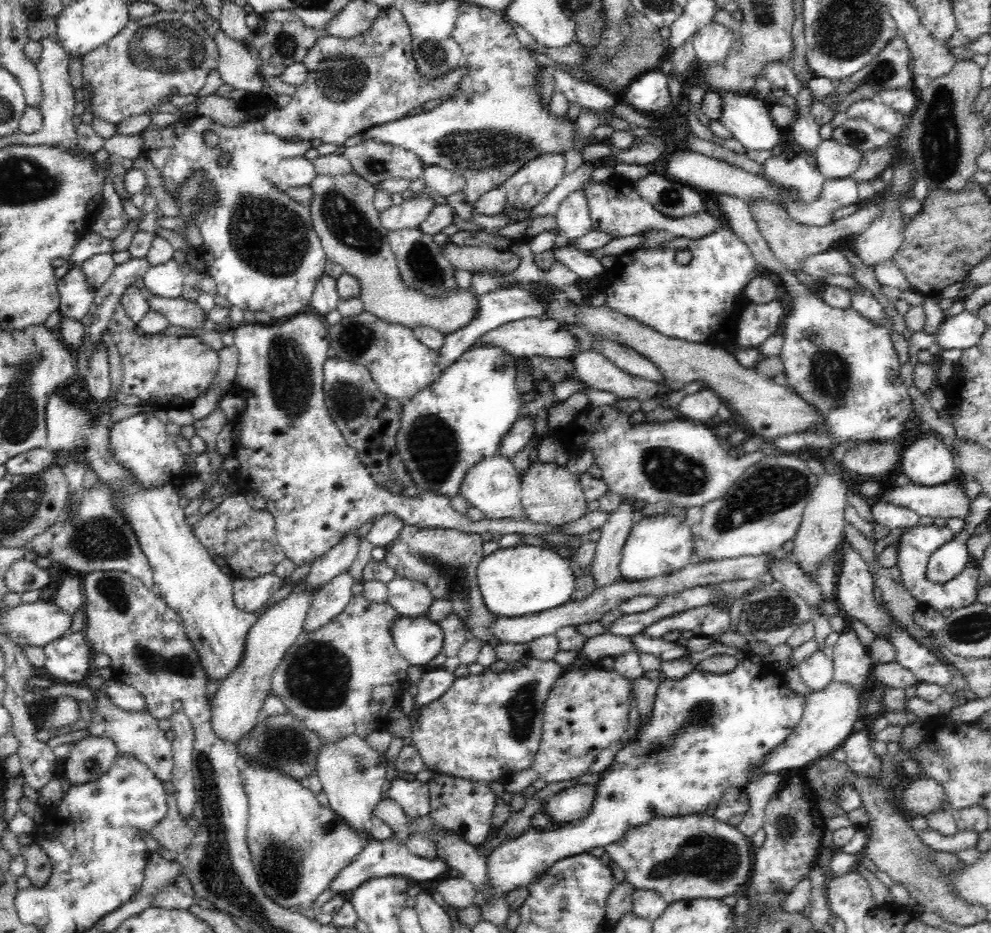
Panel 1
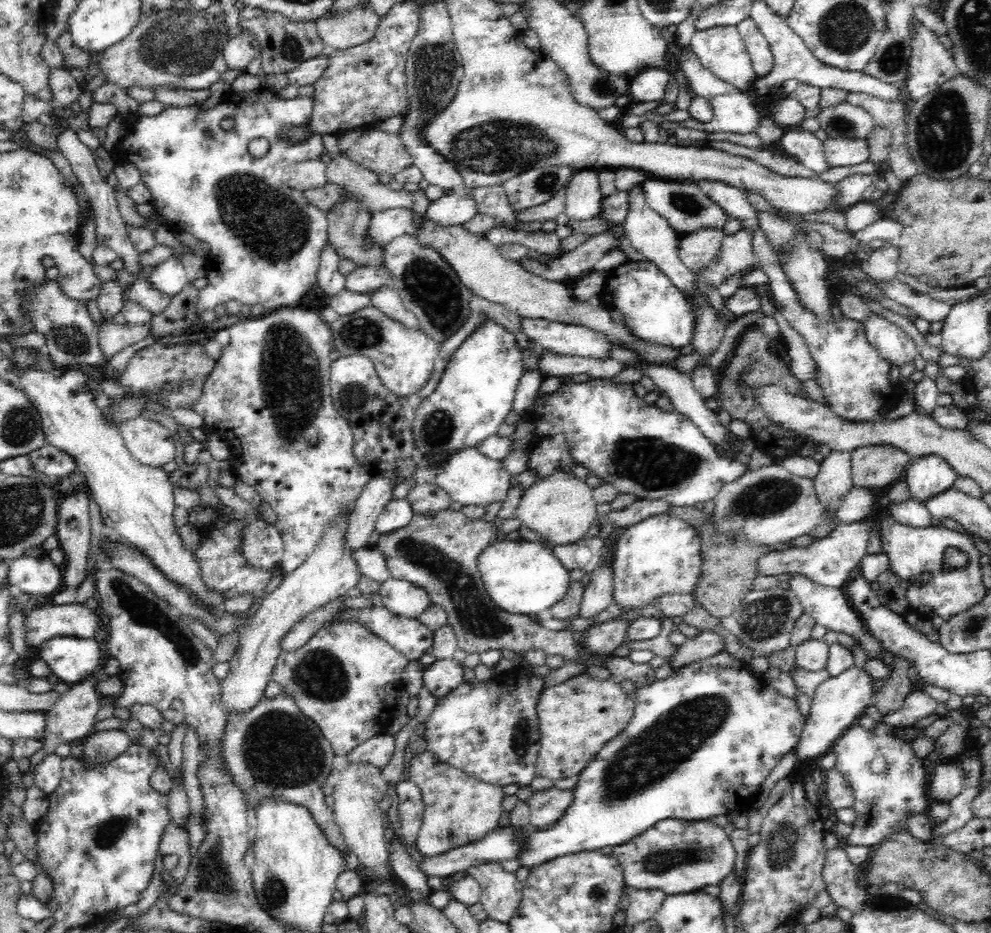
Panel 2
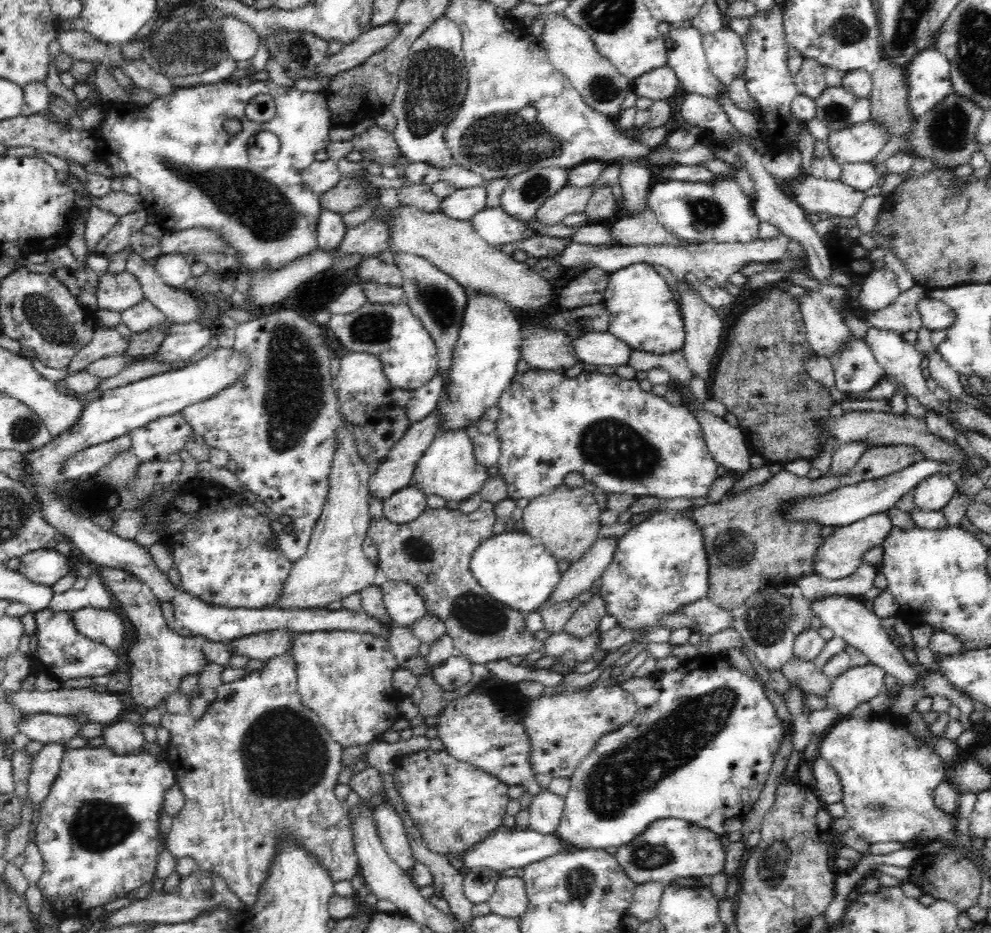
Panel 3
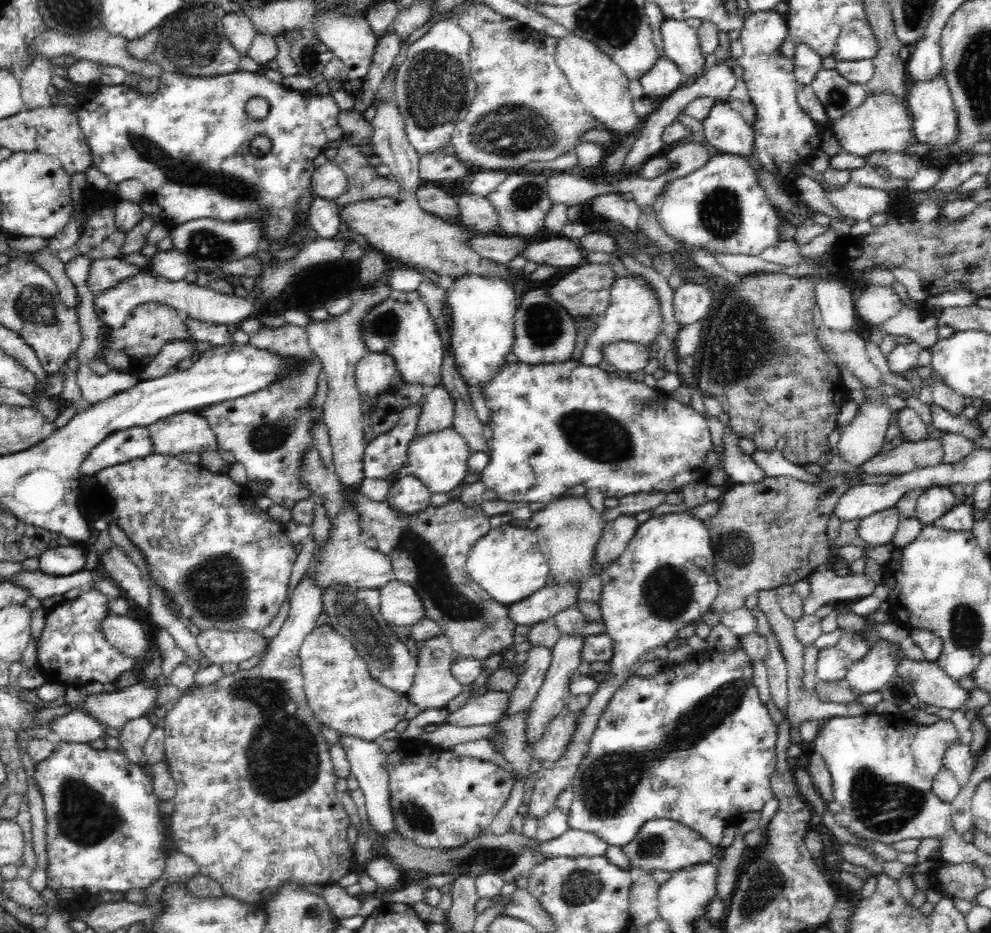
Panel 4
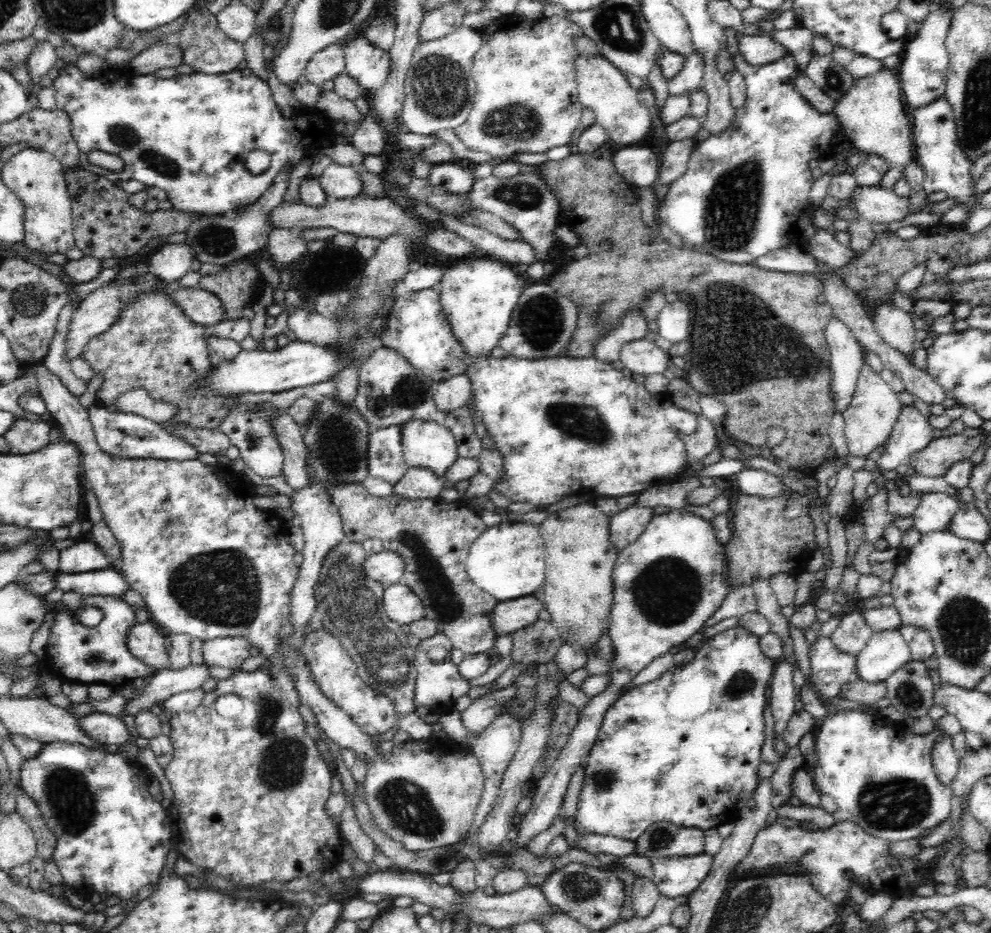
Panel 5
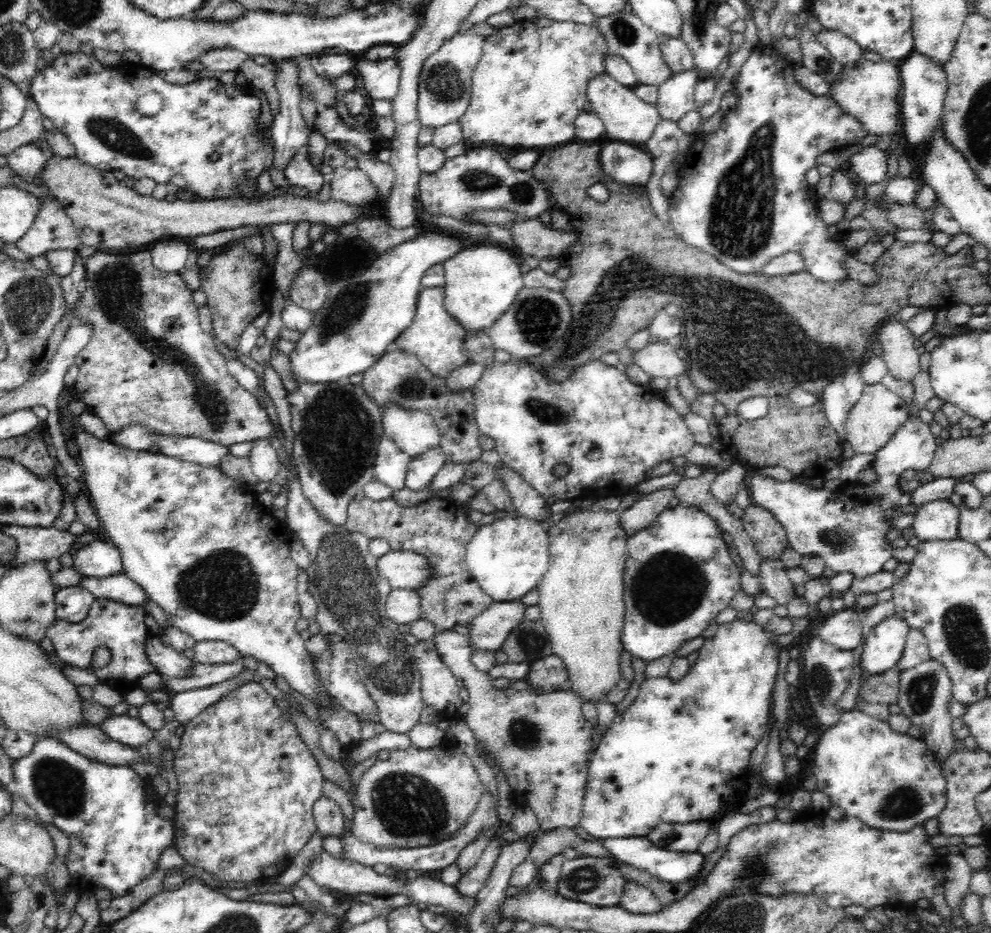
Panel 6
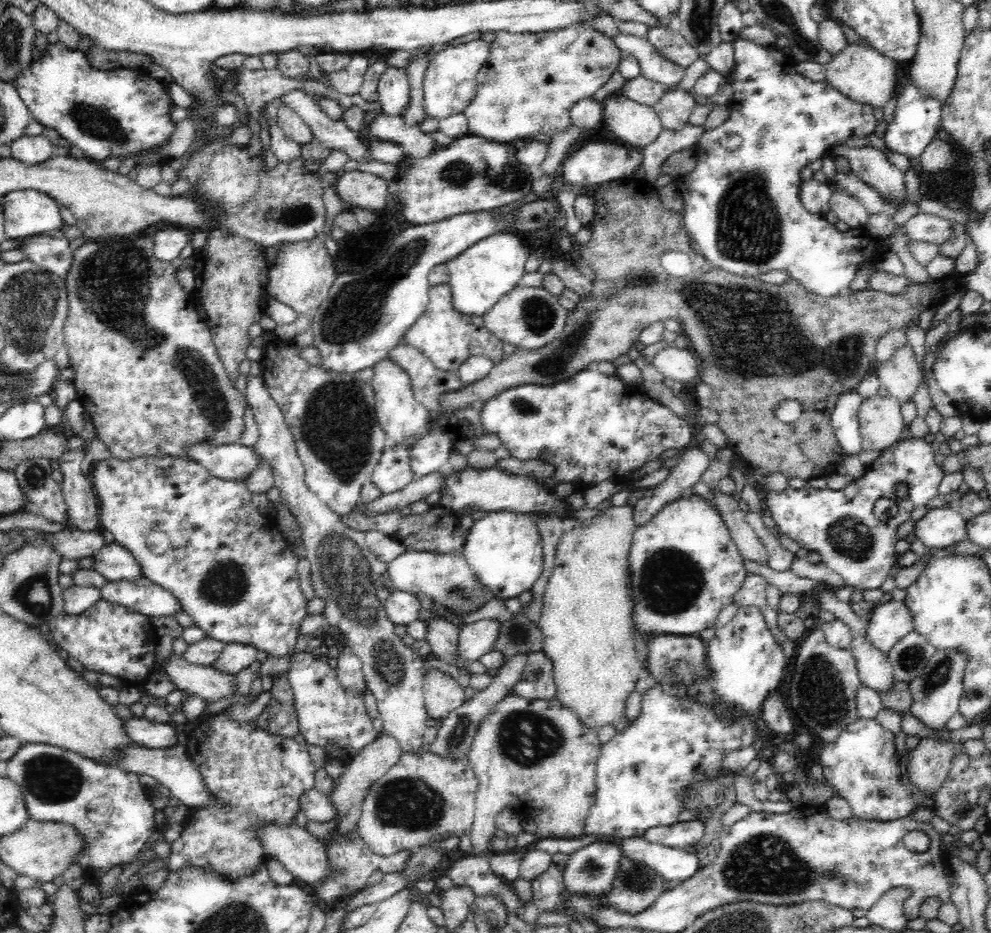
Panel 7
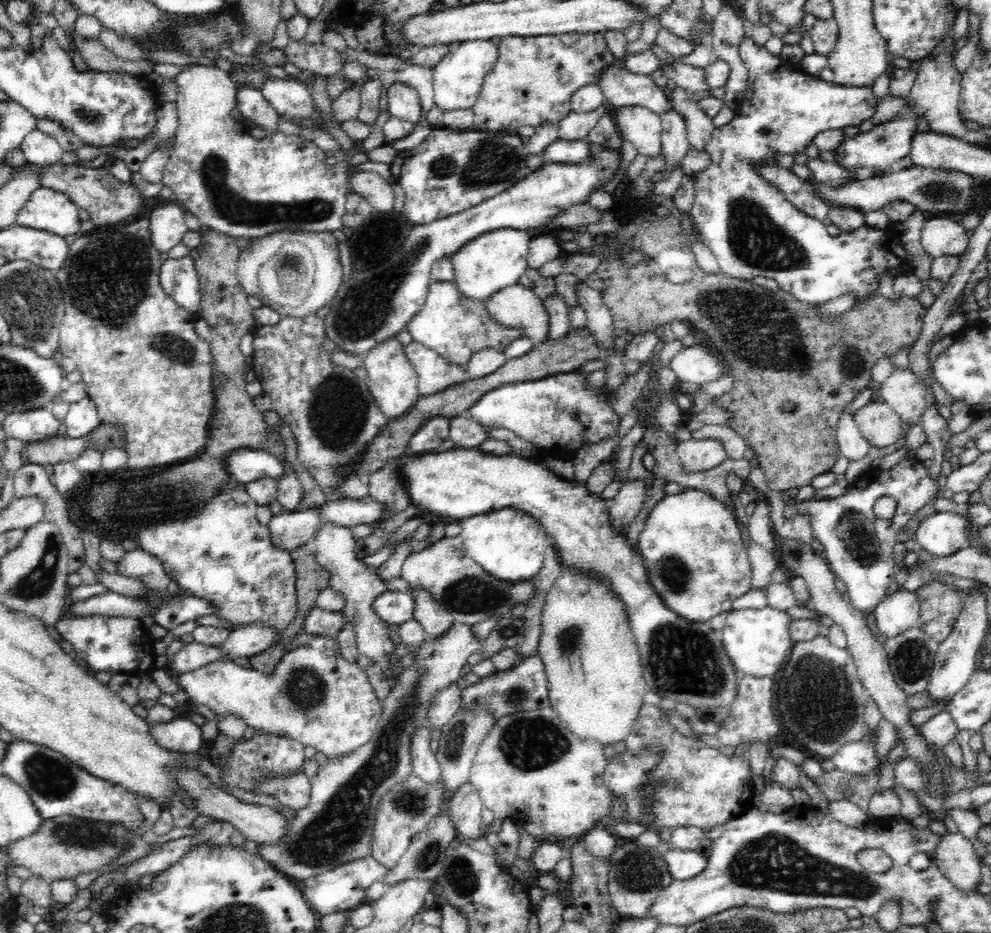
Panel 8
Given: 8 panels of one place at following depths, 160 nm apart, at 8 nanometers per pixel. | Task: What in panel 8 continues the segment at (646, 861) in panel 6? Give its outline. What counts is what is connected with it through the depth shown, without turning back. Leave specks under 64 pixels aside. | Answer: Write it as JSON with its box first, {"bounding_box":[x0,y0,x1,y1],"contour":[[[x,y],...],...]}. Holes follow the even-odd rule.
{"bounding_box":[660,848,707,880],"contour":[[[663,848],[660,850],[673,879],[688,880],[704,870],[707,857],[694,851]]]}

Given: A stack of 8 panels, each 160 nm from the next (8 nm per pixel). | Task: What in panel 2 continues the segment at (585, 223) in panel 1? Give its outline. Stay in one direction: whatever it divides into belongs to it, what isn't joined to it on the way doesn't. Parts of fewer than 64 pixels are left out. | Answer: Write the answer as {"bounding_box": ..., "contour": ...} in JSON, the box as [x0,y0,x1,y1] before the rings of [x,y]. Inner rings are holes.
{"bounding_box":[566,168,603,220],"contour":[[[594,168],[575,170],[567,182],[566,215],[574,220],[588,220],[601,212],[603,200],[598,179],[598,170]]]}

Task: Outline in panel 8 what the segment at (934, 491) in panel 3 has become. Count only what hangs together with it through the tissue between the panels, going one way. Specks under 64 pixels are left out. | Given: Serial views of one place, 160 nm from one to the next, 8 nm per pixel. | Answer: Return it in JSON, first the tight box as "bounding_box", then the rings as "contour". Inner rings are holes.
{"bounding_box":[915,511,967,557],"contour":[[[940,511],[921,520],[915,540],[922,549],[936,557],[948,557],[965,548],[967,528],[960,514]]]}

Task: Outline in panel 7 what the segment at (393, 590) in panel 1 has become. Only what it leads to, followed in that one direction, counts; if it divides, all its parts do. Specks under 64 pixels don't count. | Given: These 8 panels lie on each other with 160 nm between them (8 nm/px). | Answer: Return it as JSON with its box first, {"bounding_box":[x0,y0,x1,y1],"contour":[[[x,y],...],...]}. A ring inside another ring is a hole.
{"bounding_box":[384,590,421,625],"contour":[[[396,590],[386,602],[384,609],[394,625],[410,625],[420,619],[421,604],[415,594]]]}

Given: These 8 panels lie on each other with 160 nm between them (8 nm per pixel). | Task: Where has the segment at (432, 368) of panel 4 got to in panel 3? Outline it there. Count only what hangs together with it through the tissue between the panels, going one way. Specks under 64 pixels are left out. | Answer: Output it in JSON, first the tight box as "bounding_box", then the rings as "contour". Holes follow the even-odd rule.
{"bounding_box":[325,298,438,391],"contour":[[[406,298],[396,304],[366,301],[358,310],[348,314],[331,313],[325,325],[330,336],[337,340],[345,352],[359,352],[378,357],[390,385],[397,389],[413,391],[434,378],[438,372],[435,341],[414,315]]]}

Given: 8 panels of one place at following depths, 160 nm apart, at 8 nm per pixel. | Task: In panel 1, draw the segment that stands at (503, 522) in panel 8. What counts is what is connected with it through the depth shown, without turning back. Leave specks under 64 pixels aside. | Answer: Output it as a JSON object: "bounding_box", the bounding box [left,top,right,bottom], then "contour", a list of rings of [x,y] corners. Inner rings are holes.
{"bounding_box":[477,546,576,617],"contour":[[[514,546],[486,556],[477,569],[477,585],[486,609],[498,617],[518,617],[552,610],[570,601],[576,576],[570,561],[538,546]]]}

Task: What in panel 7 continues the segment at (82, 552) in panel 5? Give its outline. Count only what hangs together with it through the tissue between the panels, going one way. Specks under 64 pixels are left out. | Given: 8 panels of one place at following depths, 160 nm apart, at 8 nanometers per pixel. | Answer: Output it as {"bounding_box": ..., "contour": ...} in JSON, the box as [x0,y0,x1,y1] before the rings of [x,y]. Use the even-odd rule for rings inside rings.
{"bounding_box":[92,542,143,581],"contour":[[[116,542],[106,544],[92,558],[94,560],[92,569],[102,574],[108,581],[134,581],[143,578],[140,564],[124,546]]]}

